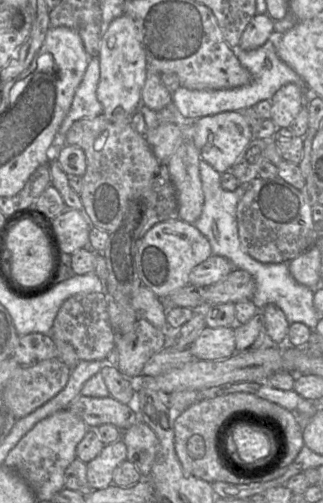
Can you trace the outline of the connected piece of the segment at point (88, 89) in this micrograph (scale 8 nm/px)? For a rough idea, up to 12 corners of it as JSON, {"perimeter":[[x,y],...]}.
{"perimeter":[[98,57],[90,59],[52,144],[66,145],[75,121],[103,113]]}

